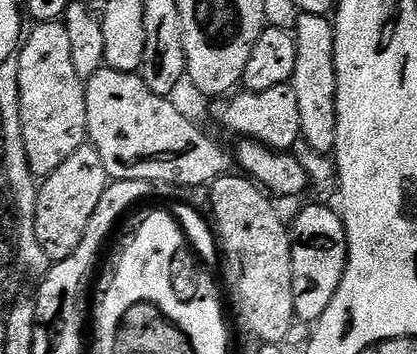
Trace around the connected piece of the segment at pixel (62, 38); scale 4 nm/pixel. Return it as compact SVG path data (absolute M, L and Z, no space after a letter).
M39 22L31 33L26 33L19 53L19 98L21 130L25 142L25 154L29 154L29 170L36 178L45 178L73 154L88 139L85 110L85 81L73 70L73 57L65 26L61 22Z

